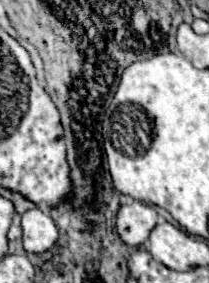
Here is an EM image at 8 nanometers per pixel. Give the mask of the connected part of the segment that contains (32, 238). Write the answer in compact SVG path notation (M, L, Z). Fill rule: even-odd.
M34 207L22 215L24 249L28 253L50 251L58 241L58 229L50 213L42 207Z

